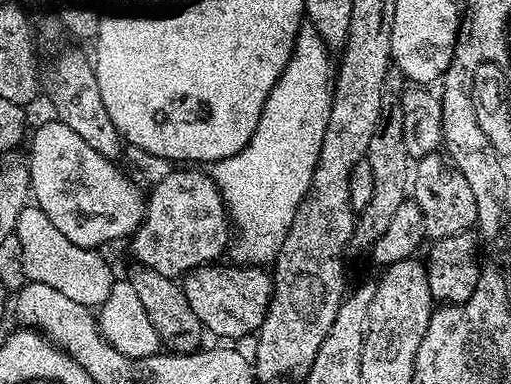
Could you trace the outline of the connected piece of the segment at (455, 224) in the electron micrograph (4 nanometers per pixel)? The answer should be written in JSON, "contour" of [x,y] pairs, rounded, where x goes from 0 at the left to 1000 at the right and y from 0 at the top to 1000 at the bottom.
{"contour":[[[861,398],[838,401],[814,419],[804,453],[804,510],[828,563],[832,612],[838,622],[853,625],[894,612],[932,586],[935,542],[930,500],[914,477],[912,461],[892,438],[875,430]]]}

